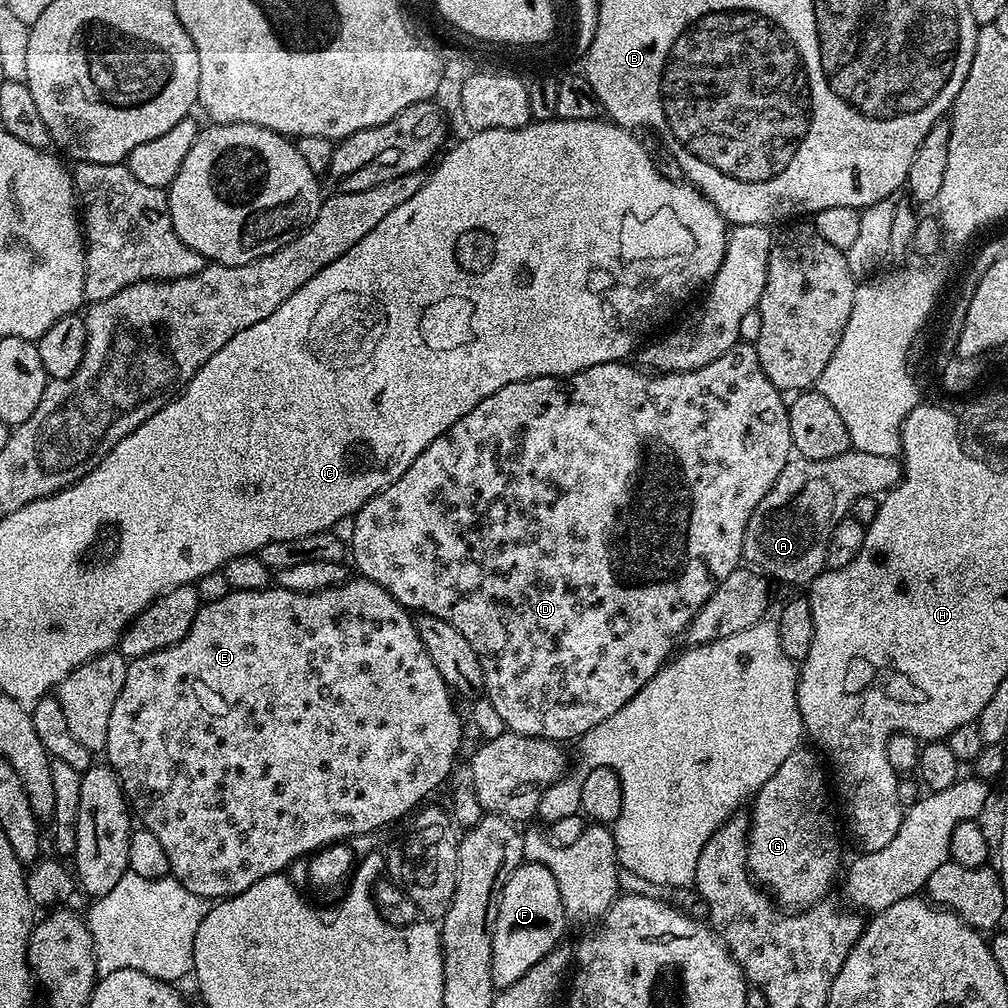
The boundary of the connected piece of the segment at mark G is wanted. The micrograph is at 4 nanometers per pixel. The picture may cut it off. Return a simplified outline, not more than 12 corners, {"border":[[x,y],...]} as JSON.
{"border":[[796,748],[758,789],[749,873],[788,910],[840,868],[821,757]]}

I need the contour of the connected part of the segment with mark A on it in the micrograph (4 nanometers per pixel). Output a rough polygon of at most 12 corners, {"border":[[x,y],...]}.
{"border":[[895,456],[793,458],[754,506],[747,567],[825,571],[830,530],[902,475]]}

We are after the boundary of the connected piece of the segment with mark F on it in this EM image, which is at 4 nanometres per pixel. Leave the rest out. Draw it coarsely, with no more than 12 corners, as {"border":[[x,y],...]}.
{"border":[[510,874],[498,906],[492,983],[508,988],[561,943],[558,882]]}

